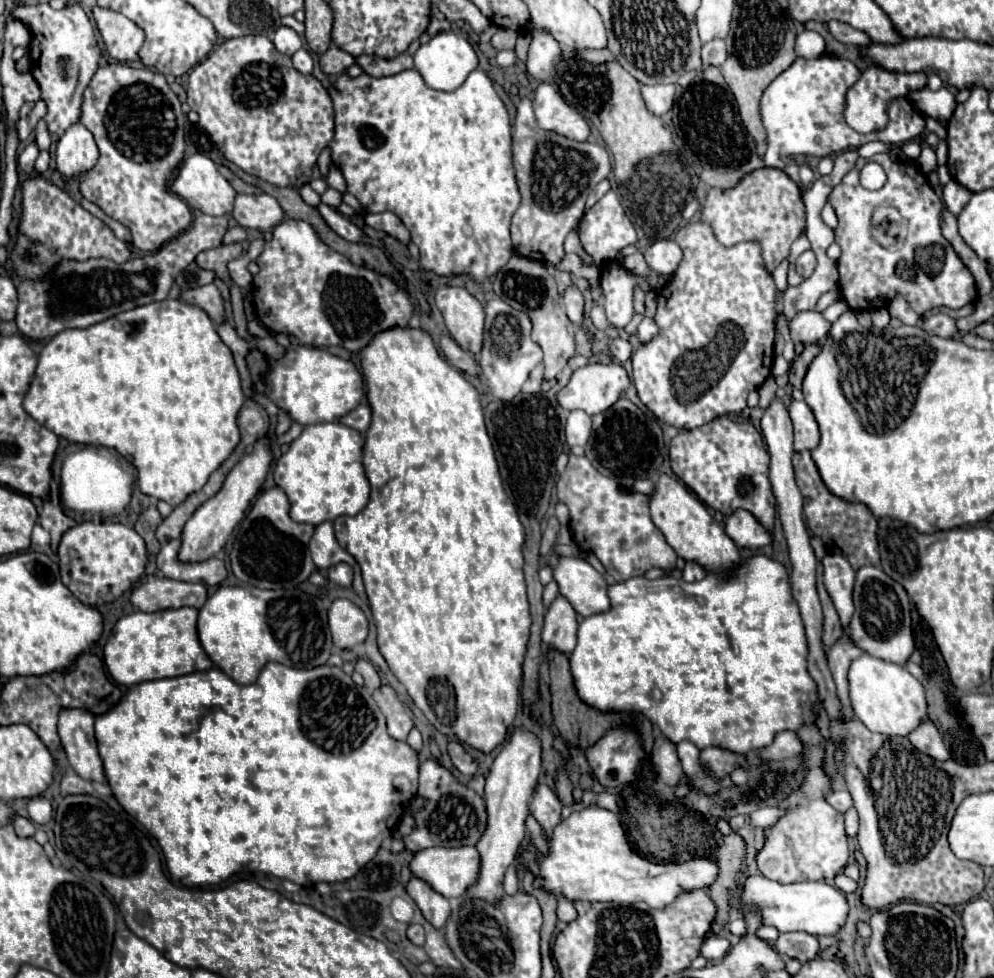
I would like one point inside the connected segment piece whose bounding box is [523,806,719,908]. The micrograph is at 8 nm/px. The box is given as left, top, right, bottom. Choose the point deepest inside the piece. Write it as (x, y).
(589, 858)

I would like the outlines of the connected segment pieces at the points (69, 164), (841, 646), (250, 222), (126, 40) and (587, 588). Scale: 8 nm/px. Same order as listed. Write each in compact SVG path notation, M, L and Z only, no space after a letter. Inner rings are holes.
M75 124L59 138L55 156L63 178L79 178L97 164L99 150L93 134L83 124Z
M843 636L827 654L829 660L829 670L833 674L835 686L837 686L837 696L841 704L841 720L855 720L851 700L849 700L849 688L847 688L847 668L851 666L851 660L859 658L863 652L849 642L847 636Z
M239 194L235 198L233 218L237 220L237 224L245 228L267 230L279 224L285 218L285 212L279 206L279 202L269 194L259 194L259 196Z
M93 8L93 16L97 20L97 28L105 40L107 52L119 62L131 62L139 58L139 48L143 46L143 30L131 22L127 16L109 10L109 8Z
M559 558L559 564L553 570L555 570L555 580L559 584L561 596L565 596L573 604L573 608L579 616L593 616L599 612L607 612L607 608L611 608L611 602L607 596L609 584L603 578L603 574L599 574L587 560Z

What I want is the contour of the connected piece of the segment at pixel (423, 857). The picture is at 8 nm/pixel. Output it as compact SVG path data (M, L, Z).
M463 846L463 848L425 848L415 854L411 860L411 872L413 876L425 880L433 890L443 894L445 898L461 898L471 884L479 878L479 852L475 846Z

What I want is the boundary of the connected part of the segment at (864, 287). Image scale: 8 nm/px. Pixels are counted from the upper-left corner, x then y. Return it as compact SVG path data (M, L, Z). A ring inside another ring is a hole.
M889 154L859 158L855 168L841 180L841 184L833 188L827 202L835 208L839 218L835 228L835 242L841 246L841 256L837 260L839 286L843 300L851 310L885 308L899 294L919 316L937 306L963 308L977 302L977 288L969 268L959 260L951 244L941 234L943 202L931 188L927 176L915 166L915 162L897 162L891 160ZM867 162L881 164L887 174L887 184L877 192L869 192L859 184L859 172ZM883 204L897 208L899 214L909 222L909 234L901 250L887 250L871 236L871 214L877 206ZM905 256L907 260L901 260Z

